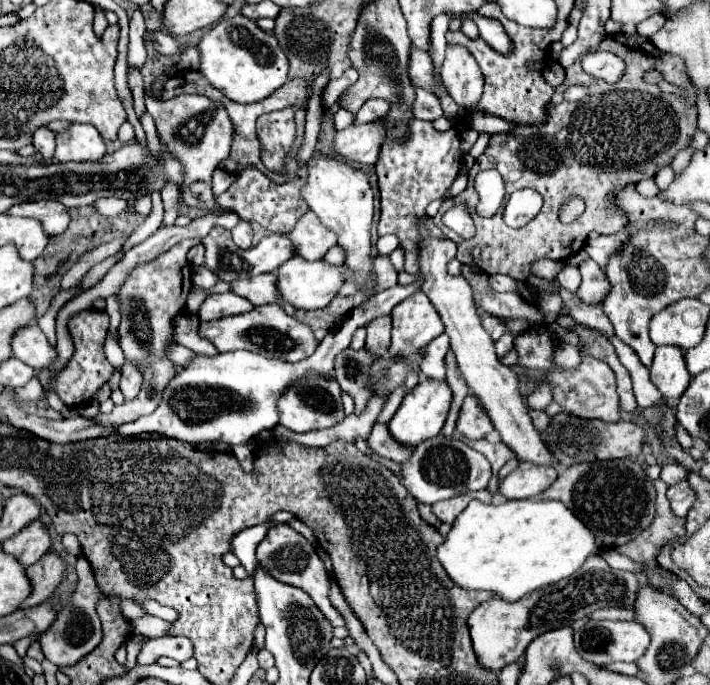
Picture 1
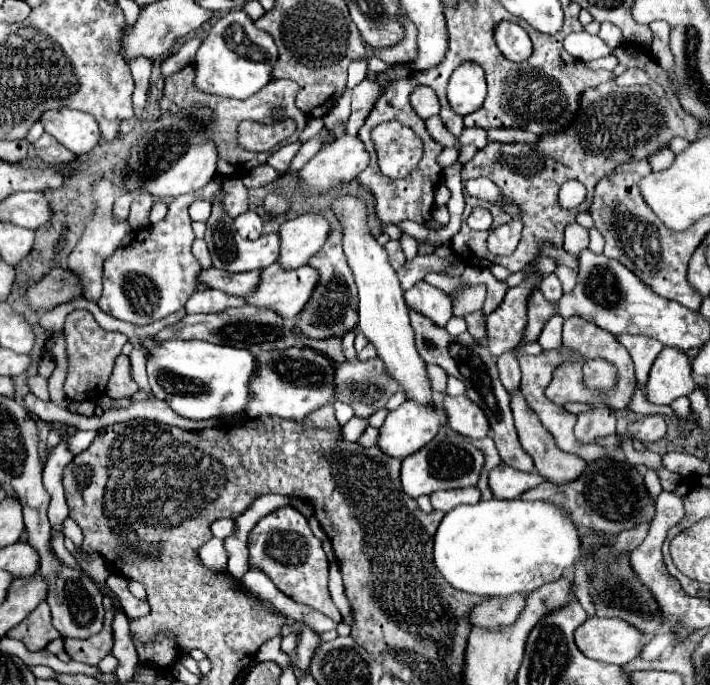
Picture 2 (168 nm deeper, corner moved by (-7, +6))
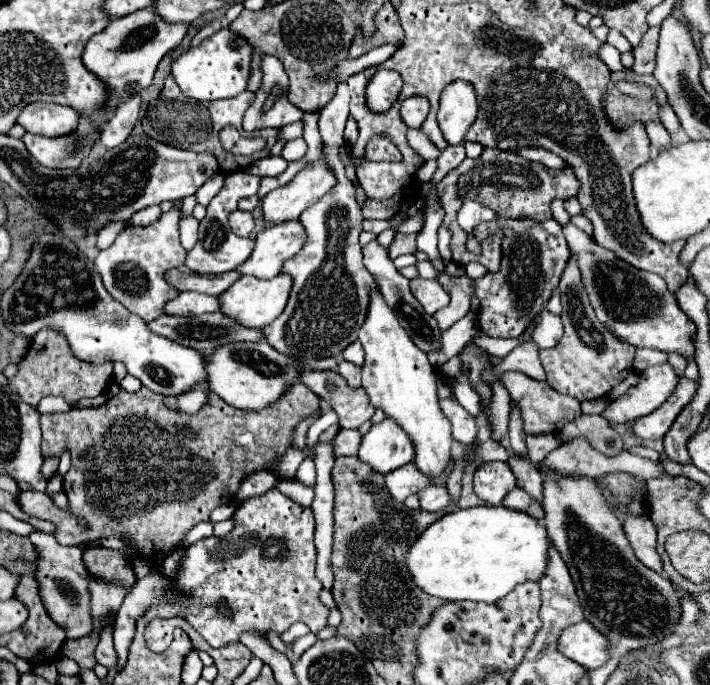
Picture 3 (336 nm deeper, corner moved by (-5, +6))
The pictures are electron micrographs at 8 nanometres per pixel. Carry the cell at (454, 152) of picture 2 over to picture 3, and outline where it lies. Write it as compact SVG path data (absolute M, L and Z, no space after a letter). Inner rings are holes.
M435 160L426 161L417 173L417 180L420 182L427 182L431 179L437 169L437 162Z

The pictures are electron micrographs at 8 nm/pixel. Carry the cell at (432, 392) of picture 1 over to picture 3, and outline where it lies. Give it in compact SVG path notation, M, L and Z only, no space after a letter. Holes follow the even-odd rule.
M385 419L363 435L357 459L385 475L413 459L413 443L393 419Z

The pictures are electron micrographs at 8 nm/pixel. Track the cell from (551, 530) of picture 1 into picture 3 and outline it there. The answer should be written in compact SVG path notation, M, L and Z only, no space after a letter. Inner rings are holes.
M503 505L471 507L447 513L431 523L407 551L405 565L413 583L445 601L485 601L505 597L515 585L539 581L547 567L549 539L543 525Z

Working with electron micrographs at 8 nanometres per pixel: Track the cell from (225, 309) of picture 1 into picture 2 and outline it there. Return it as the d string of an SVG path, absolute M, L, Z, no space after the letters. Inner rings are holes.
M207 289L207 291L195 291L189 301L185 303L187 313L219 313L229 307L241 307L247 301L243 297L235 297L217 289Z

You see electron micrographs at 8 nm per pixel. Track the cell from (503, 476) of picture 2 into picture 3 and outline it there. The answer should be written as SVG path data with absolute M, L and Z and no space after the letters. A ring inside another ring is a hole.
M503 461L481 463L473 477L473 489L487 505L499 505L503 497L515 487L515 475Z

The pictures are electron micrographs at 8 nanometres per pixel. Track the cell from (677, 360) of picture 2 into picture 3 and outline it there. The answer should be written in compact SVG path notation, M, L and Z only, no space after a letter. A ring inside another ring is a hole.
M669 363L649 367L641 373L641 381L625 395L611 401L601 413L609 423L631 423L653 413L675 391L679 377Z

